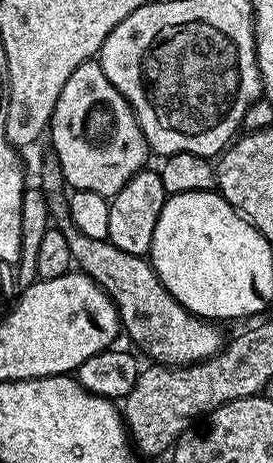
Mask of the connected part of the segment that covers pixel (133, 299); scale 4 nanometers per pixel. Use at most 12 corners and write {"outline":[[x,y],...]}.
{"outline":[[59,163],[38,183],[73,264],[112,298],[165,367],[220,352],[226,335],[187,311],[145,256],[74,225]]}

